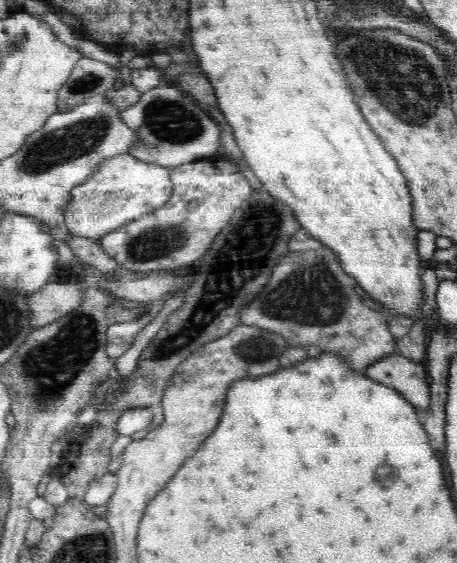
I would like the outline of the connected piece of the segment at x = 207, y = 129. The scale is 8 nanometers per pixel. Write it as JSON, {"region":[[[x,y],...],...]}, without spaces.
{"region":[[[173,82],[164,83],[140,94],[138,104],[121,110],[120,119],[138,137],[138,142],[130,150],[131,155],[148,164],[177,167],[218,157],[218,148],[221,146],[219,124]]]}

